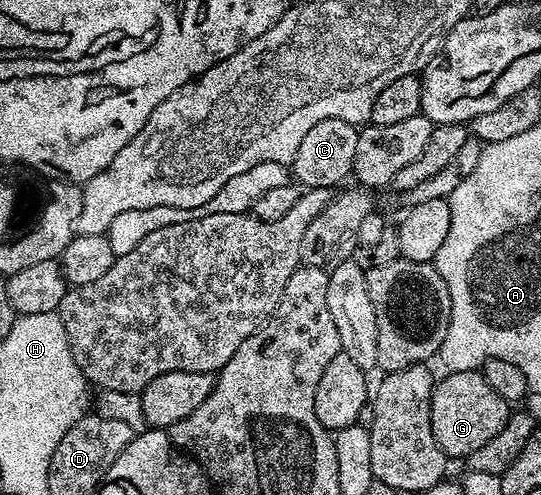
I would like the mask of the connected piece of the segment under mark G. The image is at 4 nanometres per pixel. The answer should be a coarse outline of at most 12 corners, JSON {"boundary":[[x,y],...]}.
{"boundary":[[475,369],[432,391],[432,430],[467,458],[508,426],[510,402]]}

